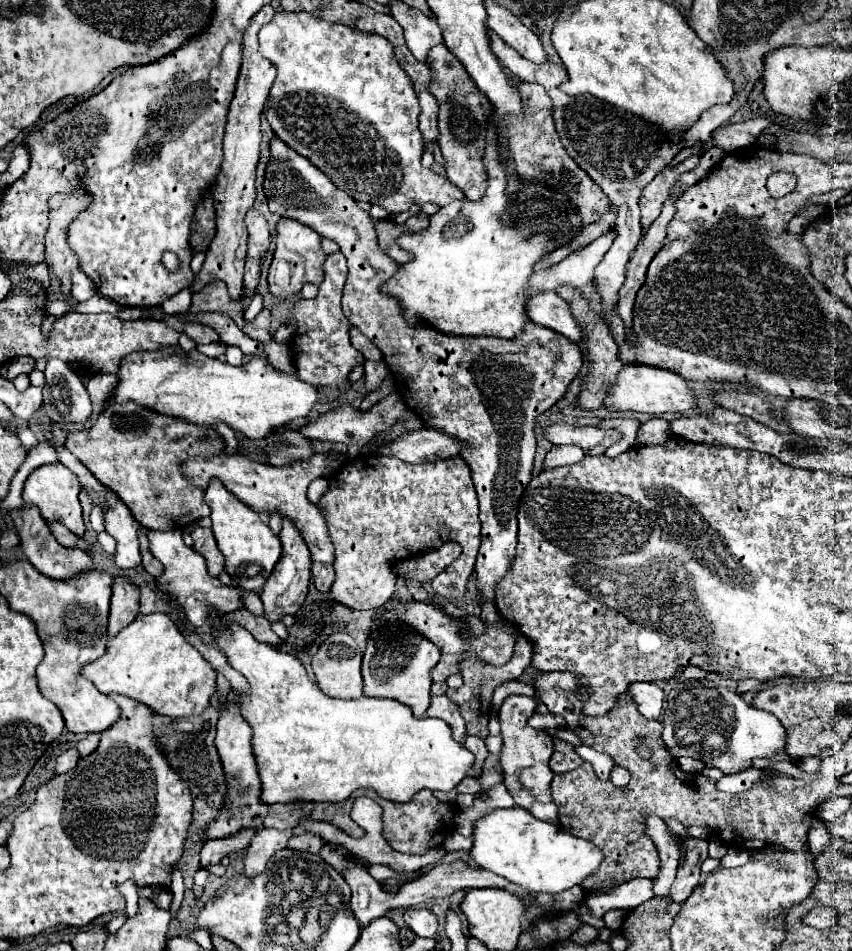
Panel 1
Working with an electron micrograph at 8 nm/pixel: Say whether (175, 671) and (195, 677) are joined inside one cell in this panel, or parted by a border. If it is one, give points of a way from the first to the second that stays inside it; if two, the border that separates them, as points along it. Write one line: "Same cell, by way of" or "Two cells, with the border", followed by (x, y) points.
Same cell, by way of (185, 677)

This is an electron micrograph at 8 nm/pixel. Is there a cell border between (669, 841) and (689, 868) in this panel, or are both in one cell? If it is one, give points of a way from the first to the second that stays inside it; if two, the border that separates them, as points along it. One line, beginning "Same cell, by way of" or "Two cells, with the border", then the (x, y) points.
Two cells, with the border (668, 896), (669, 888), (673, 885), (673, 882), (675, 881), (677, 870), (680, 864), (681, 855), (684, 852), (684, 840), (682, 839), (682, 837)

